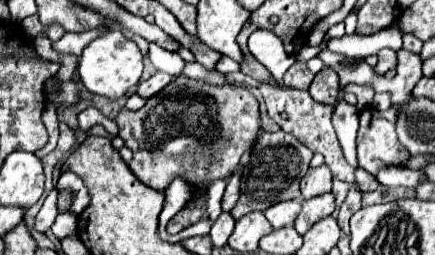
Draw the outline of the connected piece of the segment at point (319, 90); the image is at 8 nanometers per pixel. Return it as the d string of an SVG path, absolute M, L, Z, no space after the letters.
M325 67L323 71L319 71L309 87L309 93L315 101L325 103L325 105L335 105L337 99L337 89L339 89L339 77L333 69Z

